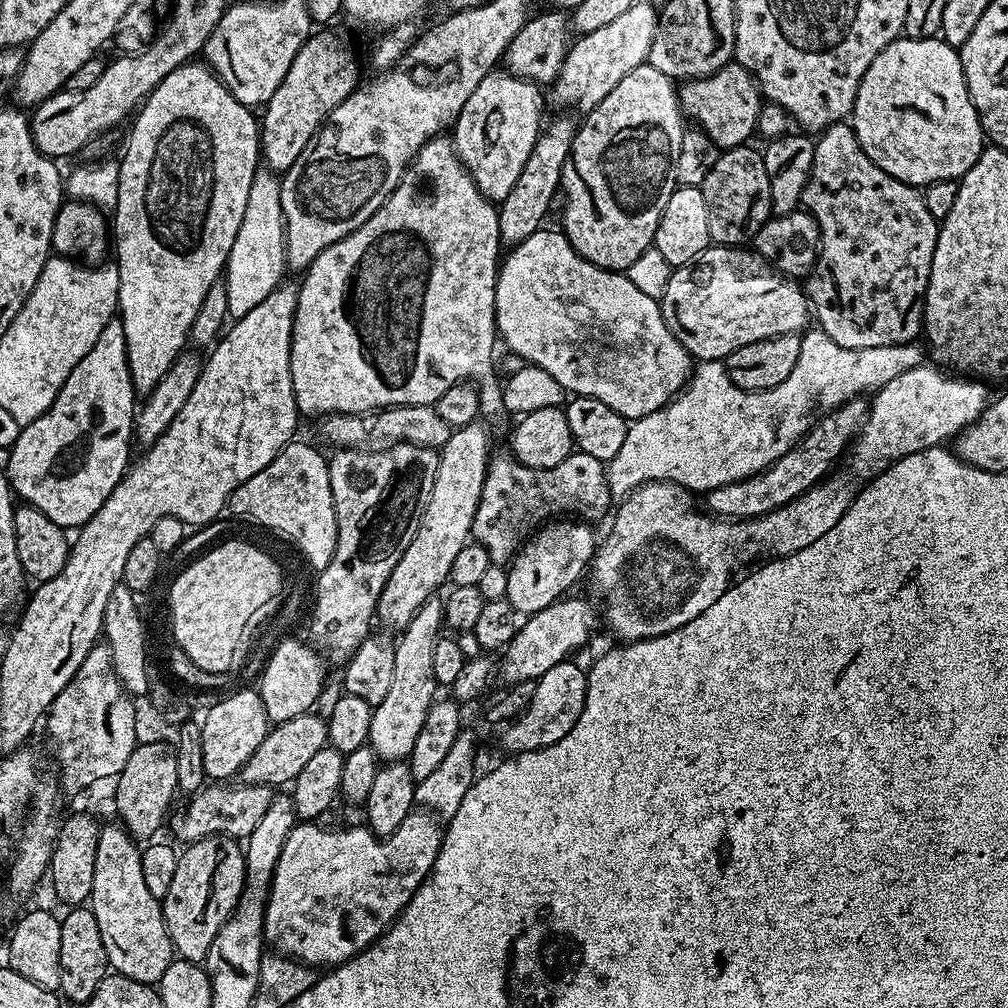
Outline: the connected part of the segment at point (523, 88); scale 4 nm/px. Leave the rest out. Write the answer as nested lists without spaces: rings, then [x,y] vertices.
[[[493,70],[484,76],[474,86],[474,94],[466,98],[450,139],[465,170],[487,200],[504,200],[514,182],[518,182],[518,174],[522,174],[522,166],[526,166],[526,158],[530,158],[530,150],[534,150],[534,142],[542,131],[540,115],[544,112],[544,102],[546,96],[541,85],[511,76],[507,70]]]

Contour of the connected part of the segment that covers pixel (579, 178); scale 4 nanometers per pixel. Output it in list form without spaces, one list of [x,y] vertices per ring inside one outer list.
[[[645,63],[622,78],[622,82],[610,91],[610,94],[598,102],[592,110],[579,121],[574,142],[570,146],[570,154],[564,163],[562,178],[560,179],[560,192],[562,200],[564,196],[564,225],[562,231],[564,236],[574,246],[574,250],[582,258],[594,262],[594,266],[607,268],[609,272],[624,272],[637,261],[648,248],[653,247],[656,242],[656,231],[658,222],[662,218],[662,210],[666,210],[666,202],[670,202],[670,194],[677,188],[676,175],[674,174],[674,161],[678,159],[679,145],[682,142],[682,134],[686,127],[682,119],[680,110],[680,98],[678,95],[677,85],[673,77],[662,74],[662,70],[654,70],[654,66]]]

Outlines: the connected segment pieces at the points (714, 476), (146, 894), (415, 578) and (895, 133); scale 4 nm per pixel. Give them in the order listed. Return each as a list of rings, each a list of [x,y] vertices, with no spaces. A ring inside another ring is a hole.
[[[808,330],[800,336],[798,363],[794,370],[790,370],[790,378],[779,386],[761,392],[747,392],[734,386],[728,371],[724,369],[723,360],[701,360],[693,367],[687,384],[673,396],[670,403],[654,410],[654,414],[646,414],[629,423],[626,442],[622,442],[618,454],[606,464],[608,488],[613,497],[623,498],[652,480],[665,480],[680,484],[693,494],[706,494],[718,486],[750,478],[778,462],[782,454],[789,452],[803,438],[814,423],[812,411],[816,407],[831,410],[847,400],[863,397],[866,391],[875,393],[876,389],[886,386],[886,382],[906,374],[906,370],[921,367],[925,360],[926,348],[920,342],[850,350],[846,346],[838,346],[838,342],[824,332]]]
[[[119,823],[104,824],[98,838],[98,854],[94,858],[94,886],[90,897],[90,907],[94,918],[98,918],[98,931],[102,934],[102,946],[106,946],[108,963],[119,975],[134,978],[143,984],[159,985],[166,966],[174,958],[170,934],[166,930],[164,910],[161,901],[146,886],[142,874],[141,849],[137,841]]]
[[[477,422],[455,429],[452,436],[444,443],[444,447],[439,449],[440,461],[438,462],[438,474],[434,474],[434,490],[430,490],[430,502],[426,502],[426,510],[422,510],[422,518],[418,522],[414,542],[410,542],[410,546],[406,546],[406,554],[398,558],[398,566],[394,566],[390,578],[384,583],[380,601],[376,603],[379,623],[384,623],[388,628],[403,630],[410,622],[410,618],[414,618],[417,608],[422,607],[427,600],[433,599],[440,587],[441,589],[445,587],[446,581],[452,574],[455,556],[462,551],[462,546],[470,543],[474,514],[482,498],[482,486],[488,473],[490,459],[488,432],[482,424]]]
[[[898,38],[870,62],[870,70],[858,86],[850,123],[862,150],[886,174],[913,186],[927,186],[943,180],[959,181],[978,162],[986,147],[980,115],[968,93],[960,53],[945,40]]]

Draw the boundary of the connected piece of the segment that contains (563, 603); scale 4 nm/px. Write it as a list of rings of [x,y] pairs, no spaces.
[[[555,600],[550,606],[531,613],[528,620],[519,625],[514,638],[507,648],[503,649],[504,676],[508,682],[522,680],[539,680],[550,666],[558,666],[563,660],[569,659],[588,639],[598,624],[598,612],[591,608],[584,600]]]

